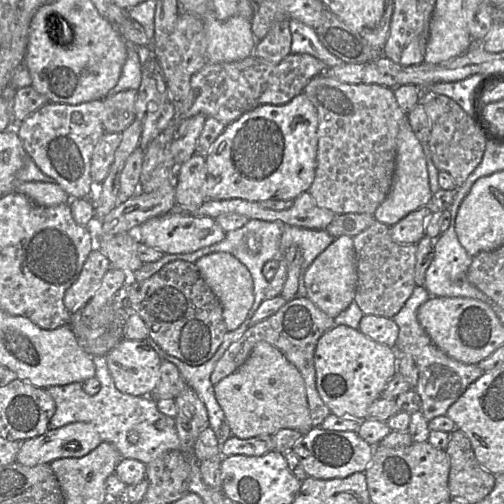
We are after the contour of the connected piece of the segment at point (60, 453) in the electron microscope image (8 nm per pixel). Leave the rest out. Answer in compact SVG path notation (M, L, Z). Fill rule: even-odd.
M73 422L21 442L16 462L32 467L59 458L81 458L101 442L95 425Z

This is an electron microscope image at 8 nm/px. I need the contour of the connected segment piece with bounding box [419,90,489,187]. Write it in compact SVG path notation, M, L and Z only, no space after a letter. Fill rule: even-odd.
M424 90L420 95L419 103L424 107L430 123L428 144L434 165L438 171L448 172L456 187L461 186L482 160L489 137L486 130L472 114L468 115L454 100L445 95Z

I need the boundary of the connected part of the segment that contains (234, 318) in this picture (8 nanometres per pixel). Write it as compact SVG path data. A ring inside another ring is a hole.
M214 252L199 258L195 265L222 306L227 331L236 330L247 318L254 302L253 278L248 268L226 252Z

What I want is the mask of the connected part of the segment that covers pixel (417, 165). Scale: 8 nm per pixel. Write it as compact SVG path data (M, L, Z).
M406 117L400 123L396 138L395 169L390 191L373 216L375 220L392 226L412 211L426 206L431 201L432 195L422 145L413 133Z

